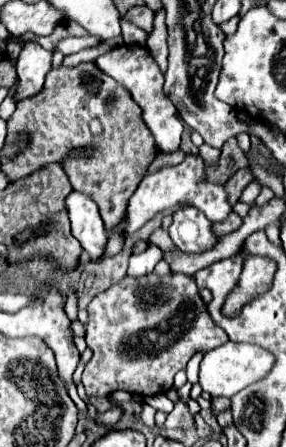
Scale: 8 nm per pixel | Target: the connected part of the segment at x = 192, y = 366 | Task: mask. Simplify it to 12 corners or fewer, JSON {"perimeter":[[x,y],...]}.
{"perimeter":[[194,353],[188,361],[188,381],[198,383],[198,365],[204,353]]}

